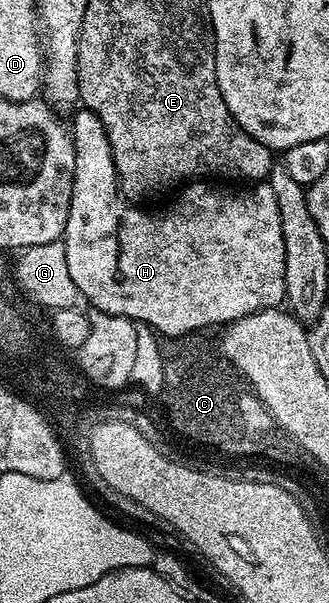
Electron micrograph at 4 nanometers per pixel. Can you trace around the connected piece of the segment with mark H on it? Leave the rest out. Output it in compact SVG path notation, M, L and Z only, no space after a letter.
M79 108L74 111L75 119L69 122L71 143L75 149L75 167L73 168L73 196L69 200L69 220L65 224L62 236L65 248L65 261L69 264L69 276L73 276L73 284L81 288L88 303L94 309L112 314L125 316L136 324L155 331L156 335L164 339L181 338L203 332L206 326L222 328L228 322L235 322L238 318L249 316L258 310L274 310L286 299L285 292L285 240L281 236L281 212L277 212L277 196L273 193L270 181L256 182L250 188L235 188L239 190L222 190L222 185L208 184L203 180L195 180L184 185L178 191L179 199L168 210L160 214L150 214L147 210L138 210L138 205L132 204L124 198L119 189L119 177L113 164L113 154L109 148L108 136L101 120L89 109Z

